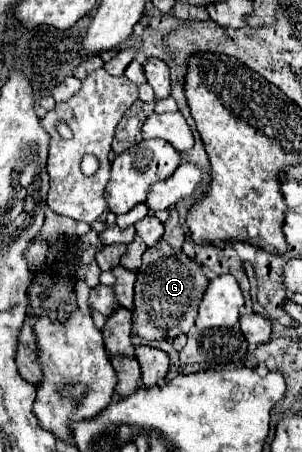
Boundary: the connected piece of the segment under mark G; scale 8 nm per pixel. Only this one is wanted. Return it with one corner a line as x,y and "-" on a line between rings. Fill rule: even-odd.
160,239
154,247
146,249
142,255
142,265
136,271
136,283
134,283
134,307
132,307
132,333
154,341
154,339
176,339
178,335
186,335
190,327
194,325
198,303
208,287
210,279
202,273
200,265
190,259
180,249
170,247
164,239

